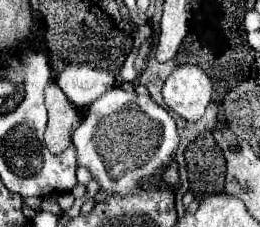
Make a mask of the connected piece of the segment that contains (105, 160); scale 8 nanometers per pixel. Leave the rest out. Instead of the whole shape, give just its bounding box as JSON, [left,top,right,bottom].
[73,88,179,196]

